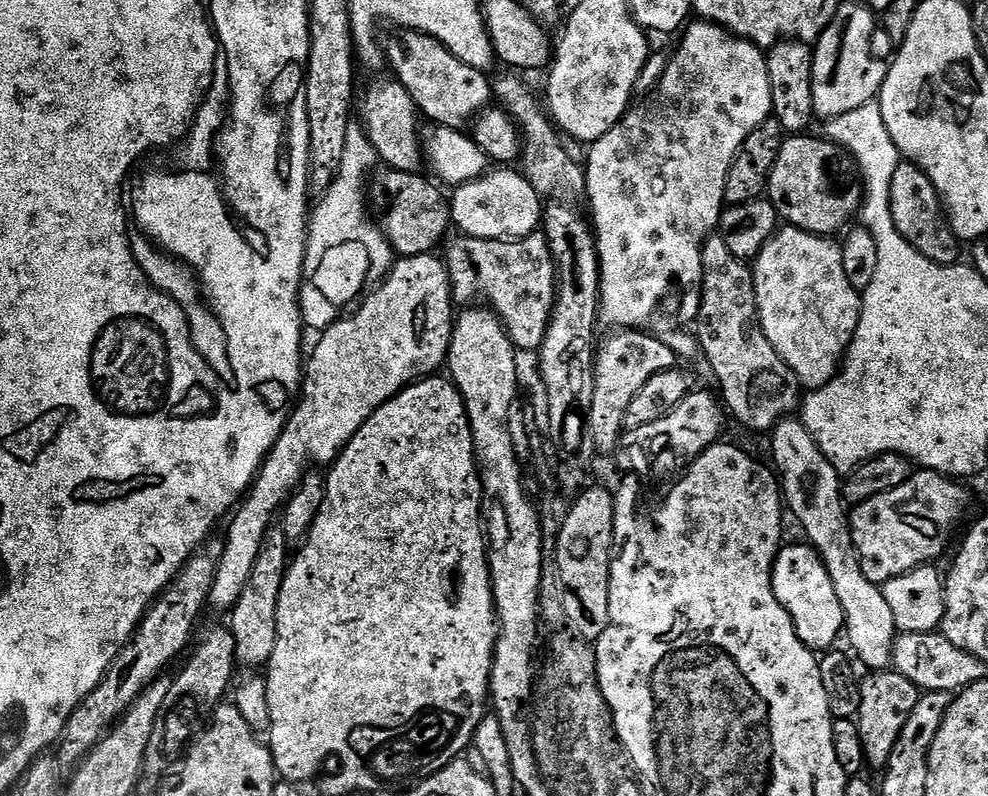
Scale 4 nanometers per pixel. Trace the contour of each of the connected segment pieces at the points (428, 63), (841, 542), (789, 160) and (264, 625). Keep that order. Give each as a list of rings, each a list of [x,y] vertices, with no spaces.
[[[400,30],[395,34],[397,36],[390,37],[388,41],[385,39],[382,44],[387,67],[389,69],[392,67],[391,75],[412,95],[417,109],[425,117],[428,115],[433,125],[463,129],[468,119],[469,123],[473,117],[485,111],[493,103],[493,87],[490,85],[490,80],[488,84],[487,78],[484,77],[487,75],[481,69],[454,58],[454,54],[447,52],[433,36],[428,36],[424,32]]]
[[[799,418],[781,420],[772,429],[770,439],[787,511],[791,515],[793,512],[797,522],[804,527],[807,543],[820,555],[826,574],[830,574],[830,582],[834,582],[834,594],[838,594],[838,602],[842,602],[844,611],[846,640],[848,636],[849,646],[856,651],[855,659],[860,659],[868,670],[887,669],[892,663],[892,644],[896,641],[898,629],[890,605],[886,603],[883,587],[870,582],[866,574],[862,574],[862,562],[854,546],[850,516],[842,495],[841,473],[829,462],[826,454],[822,454]]]
[[[792,134],[781,143],[780,153],[768,176],[766,199],[776,208],[785,225],[835,237],[835,232],[855,217],[862,203],[862,181],[855,160],[827,138],[815,140],[812,134]]]
[[[278,527],[269,528],[262,542],[262,550],[258,550],[258,559],[254,562],[254,570],[250,570],[250,578],[246,582],[246,590],[242,590],[242,598],[232,607],[230,627],[234,634],[237,665],[248,667],[248,670],[260,670],[267,665],[274,654],[274,646],[278,638],[278,594],[282,594],[284,573],[290,563],[290,541]]]

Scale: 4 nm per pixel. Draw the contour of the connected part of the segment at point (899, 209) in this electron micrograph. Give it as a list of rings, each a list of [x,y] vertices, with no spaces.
[[[901,162],[898,170],[894,170],[894,178],[890,178],[890,214],[894,216],[894,226],[898,228],[898,234],[902,234],[902,238],[906,238],[906,242],[910,242],[910,246],[914,246],[914,250],[926,254],[926,258],[930,258],[930,262],[955,264],[961,259],[962,244],[948,225],[948,217],[945,216],[944,207],[940,204],[938,190],[934,190],[934,182],[930,182],[930,178],[918,165]]]

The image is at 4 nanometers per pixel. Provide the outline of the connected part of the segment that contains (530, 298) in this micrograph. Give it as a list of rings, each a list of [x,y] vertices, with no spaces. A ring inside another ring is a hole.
[[[537,230],[524,240],[479,240],[467,234],[459,238],[461,240],[449,239],[448,249],[446,244],[442,252],[442,259],[448,267],[448,277],[452,283],[453,301],[460,306],[483,302],[496,313],[500,323],[508,331],[508,337],[521,353],[535,353],[546,338],[552,307],[556,301],[556,267],[543,231]]]

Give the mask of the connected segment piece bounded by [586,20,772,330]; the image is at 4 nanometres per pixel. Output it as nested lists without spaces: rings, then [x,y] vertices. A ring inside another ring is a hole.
[[[708,21],[689,23],[683,36],[674,56],[665,63],[660,80],[645,95],[648,97],[640,105],[629,107],[624,117],[587,149],[586,200],[592,203],[590,220],[600,255],[598,320],[601,325],[609,324],[612,330],[644,326],[674,280],[688,288],[680,304],[681,318],[695,321],[702,295],[702,246],[720,227],[720,216],[726,207],[726,174],[742,142],[772,116],[770,78],[763,49]]]

